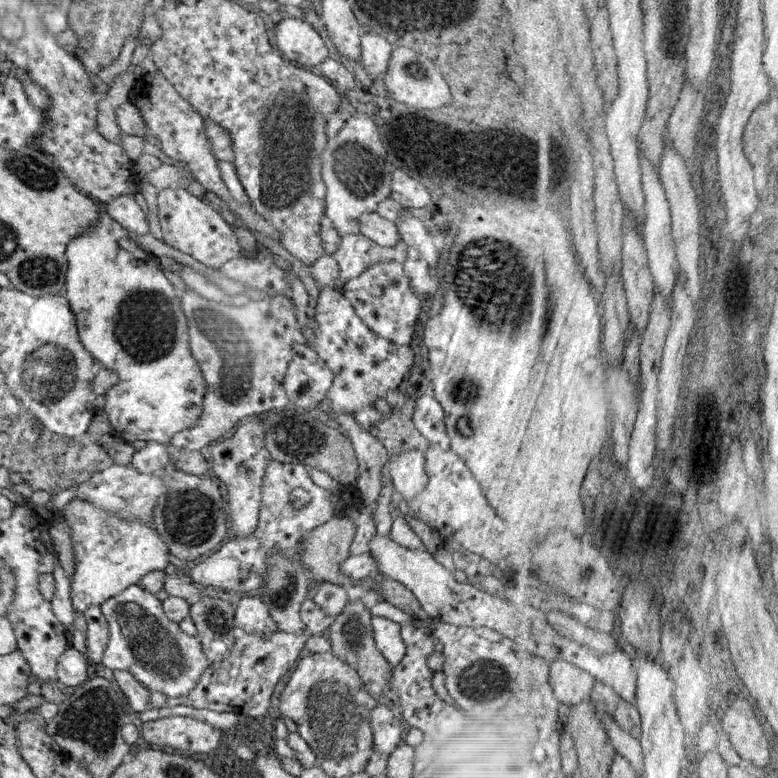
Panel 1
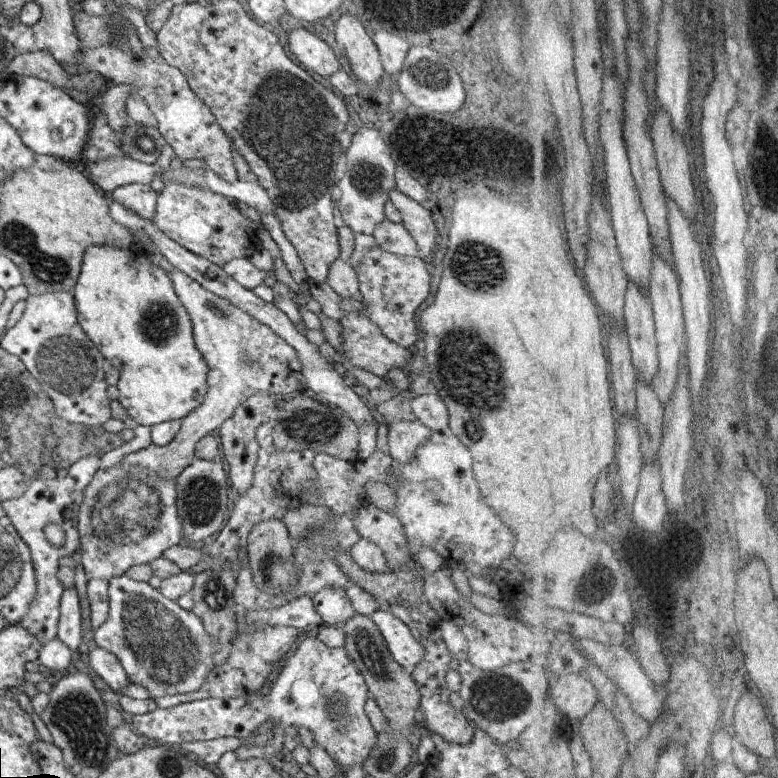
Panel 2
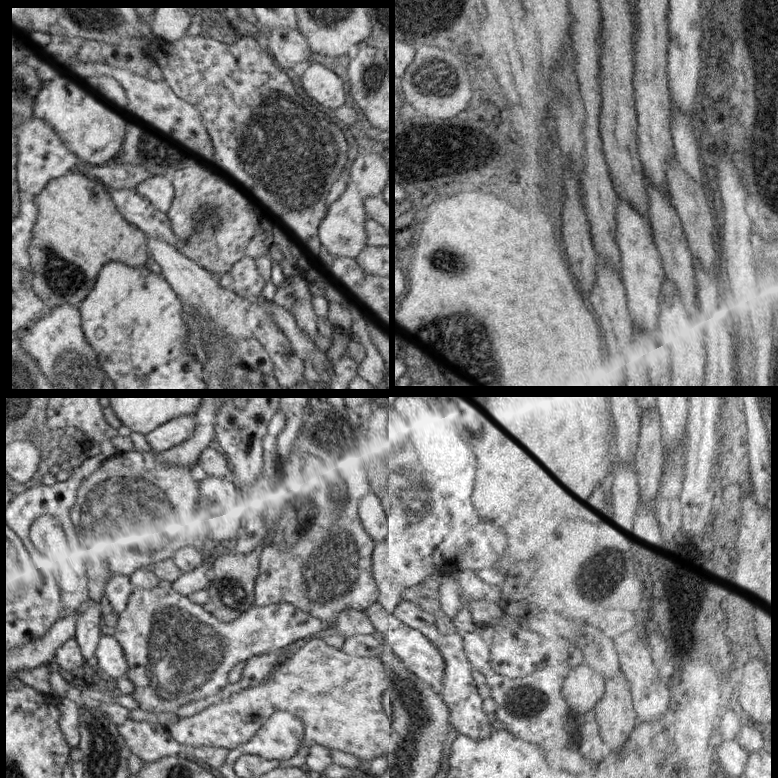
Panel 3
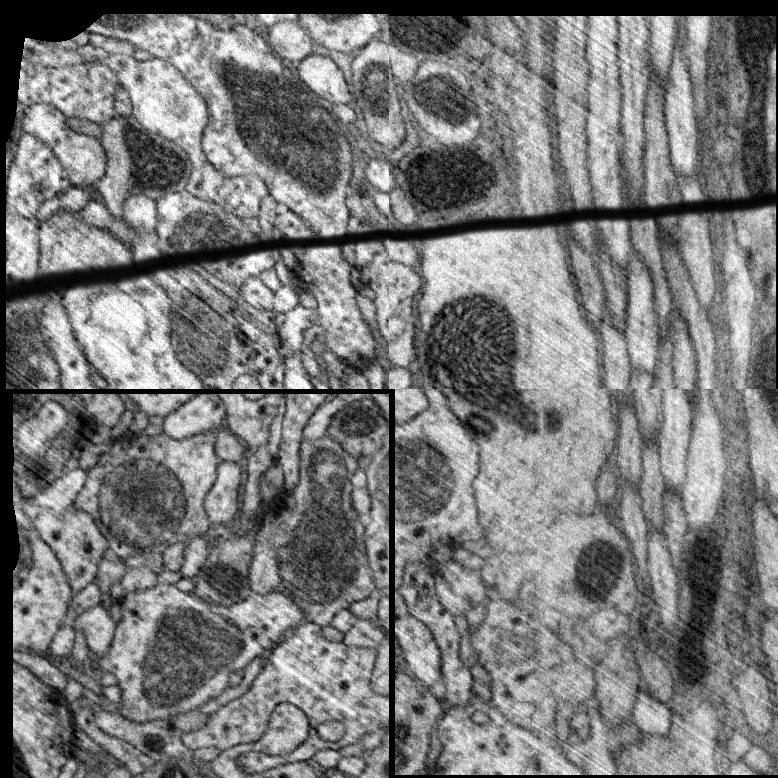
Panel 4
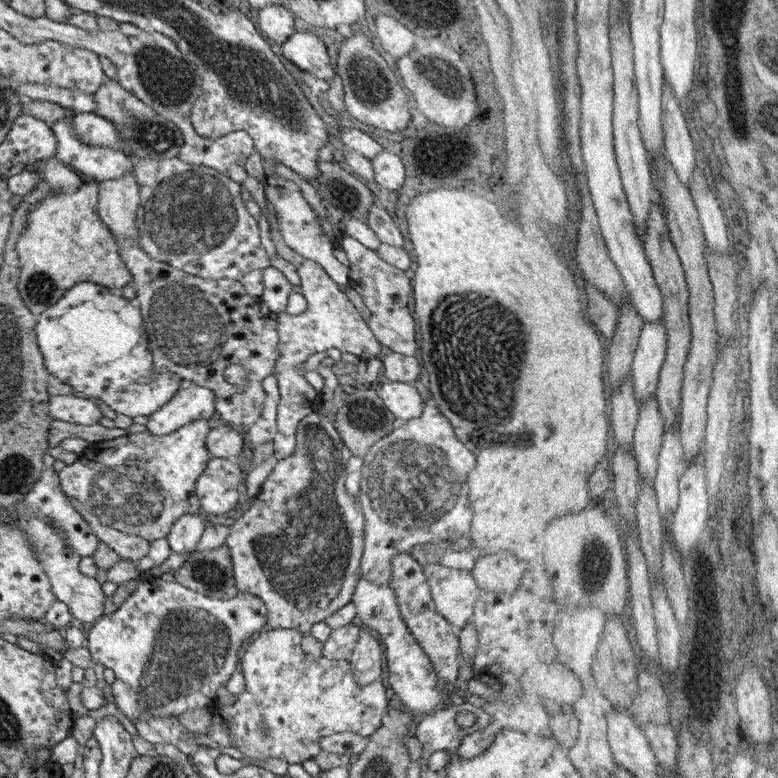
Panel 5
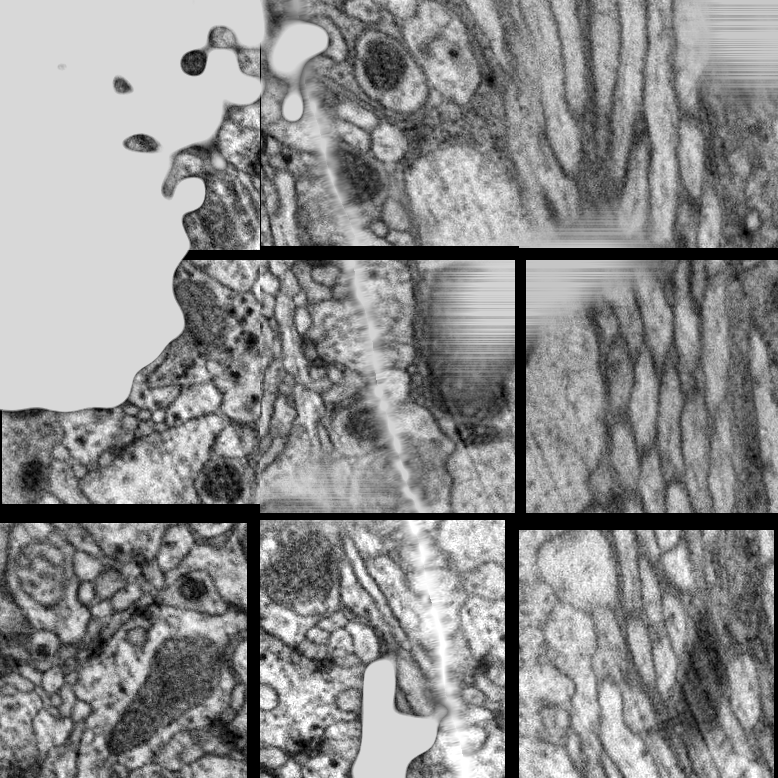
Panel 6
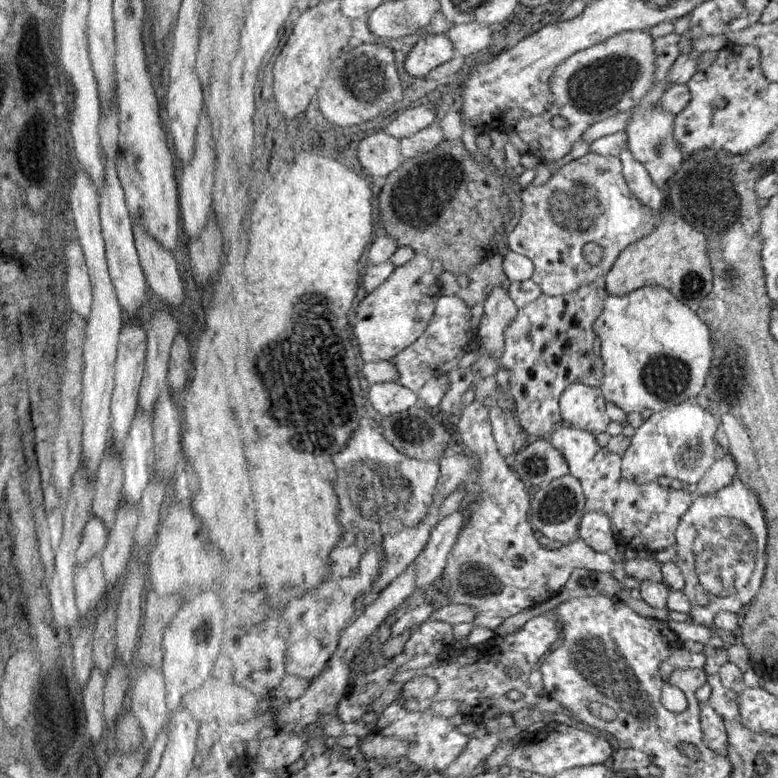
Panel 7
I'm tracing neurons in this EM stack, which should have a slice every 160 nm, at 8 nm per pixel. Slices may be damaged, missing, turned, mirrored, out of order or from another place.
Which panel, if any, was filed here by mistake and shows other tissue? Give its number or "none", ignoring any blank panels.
none

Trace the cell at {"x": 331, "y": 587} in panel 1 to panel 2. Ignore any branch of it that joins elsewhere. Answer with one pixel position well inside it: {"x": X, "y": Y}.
{"x": 332, "y": 603}

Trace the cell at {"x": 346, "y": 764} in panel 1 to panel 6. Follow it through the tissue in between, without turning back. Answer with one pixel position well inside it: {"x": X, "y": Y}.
{"x": 309, "y": 690}

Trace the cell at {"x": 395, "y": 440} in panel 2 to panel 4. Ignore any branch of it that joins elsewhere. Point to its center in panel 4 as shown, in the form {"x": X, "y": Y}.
{"x": 406, "y": 401}

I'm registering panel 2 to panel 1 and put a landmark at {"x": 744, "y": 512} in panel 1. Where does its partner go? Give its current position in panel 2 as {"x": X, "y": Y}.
{"x": 758, "y": 523}

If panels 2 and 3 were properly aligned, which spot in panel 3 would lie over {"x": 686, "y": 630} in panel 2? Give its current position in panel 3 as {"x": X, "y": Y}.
{"x": 696, "y": 610}

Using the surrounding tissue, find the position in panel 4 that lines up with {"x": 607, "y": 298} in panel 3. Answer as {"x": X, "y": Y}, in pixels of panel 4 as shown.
{"x": 604, "y": 301}

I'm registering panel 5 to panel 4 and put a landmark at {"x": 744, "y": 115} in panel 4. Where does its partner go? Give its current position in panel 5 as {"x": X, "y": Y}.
{"x": 726, "y": 83}

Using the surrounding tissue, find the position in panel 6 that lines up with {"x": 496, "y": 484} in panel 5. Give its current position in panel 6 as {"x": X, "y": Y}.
{"x": 485, "y": 479}

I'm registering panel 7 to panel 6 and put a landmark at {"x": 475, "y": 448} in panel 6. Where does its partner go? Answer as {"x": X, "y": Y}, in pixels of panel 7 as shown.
{"x": 302, "y": 451}

